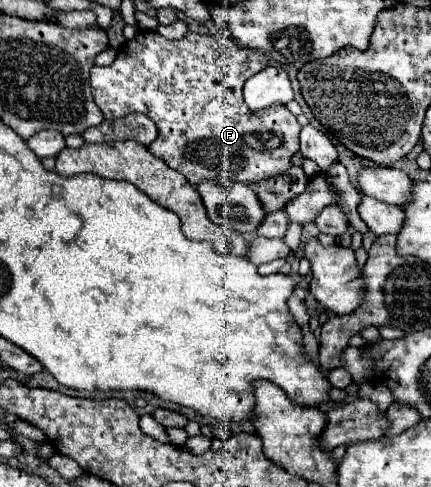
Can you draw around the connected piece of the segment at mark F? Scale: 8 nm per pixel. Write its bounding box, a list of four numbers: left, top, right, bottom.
[90,30,302,186]

